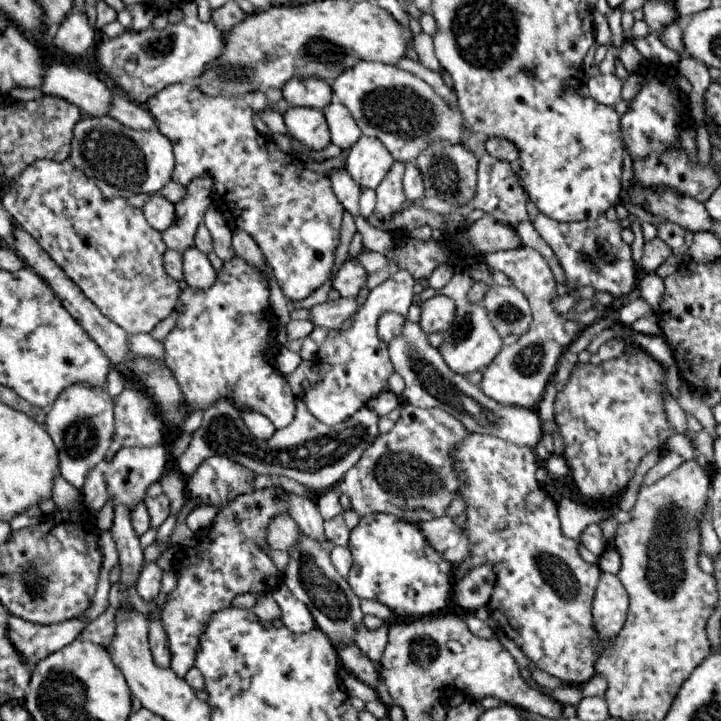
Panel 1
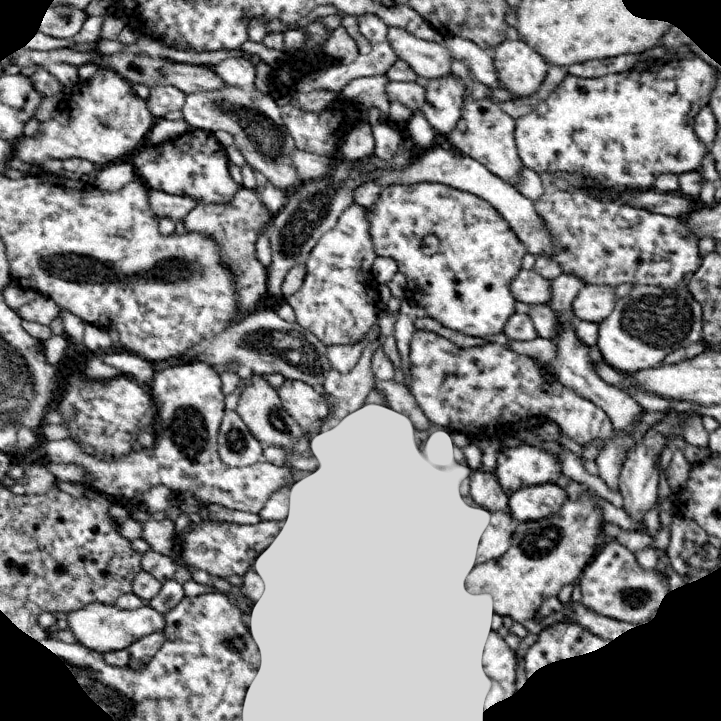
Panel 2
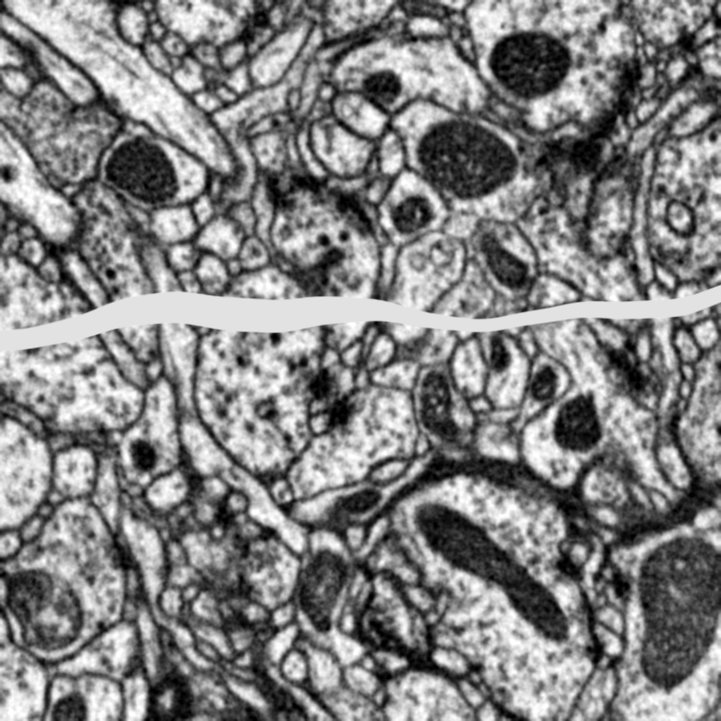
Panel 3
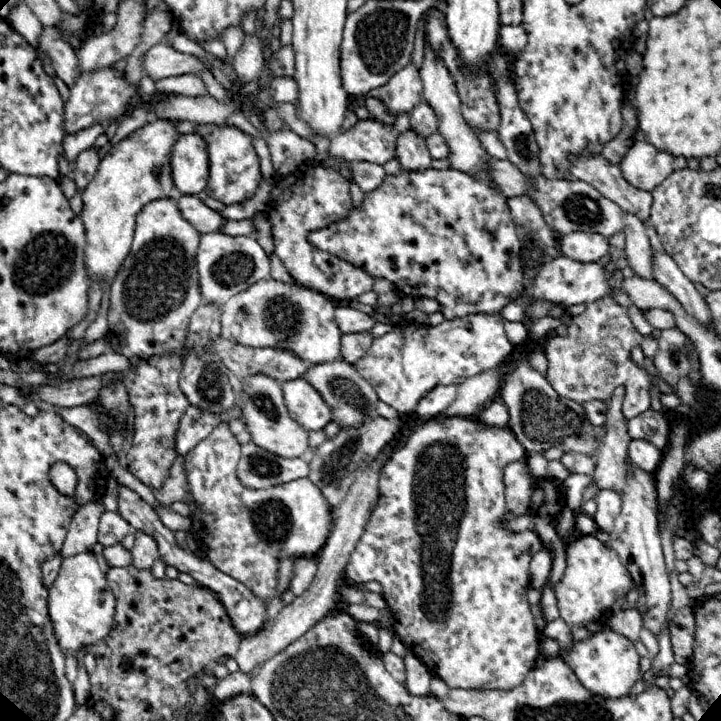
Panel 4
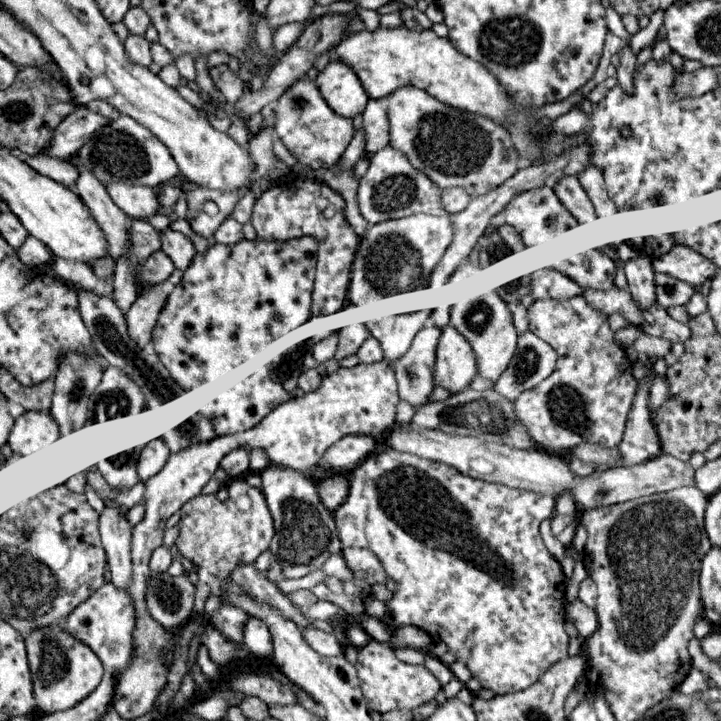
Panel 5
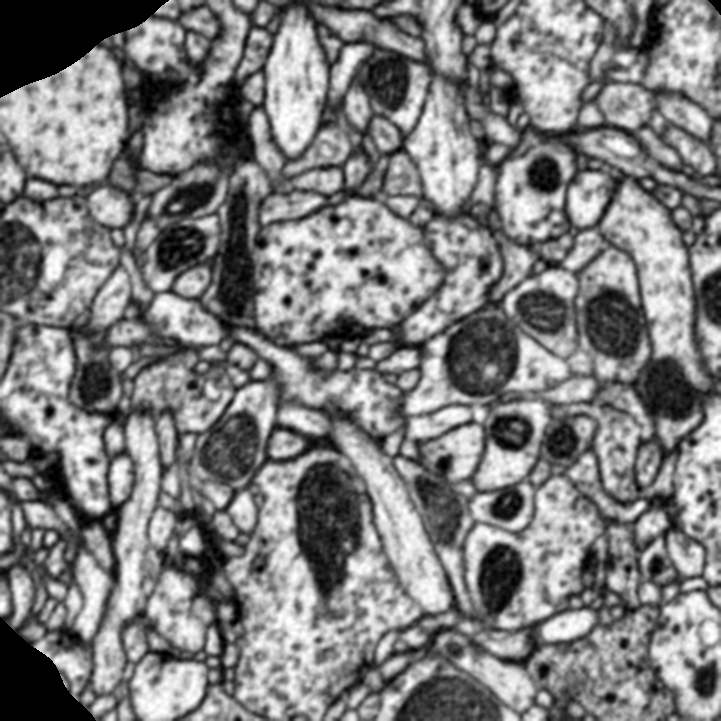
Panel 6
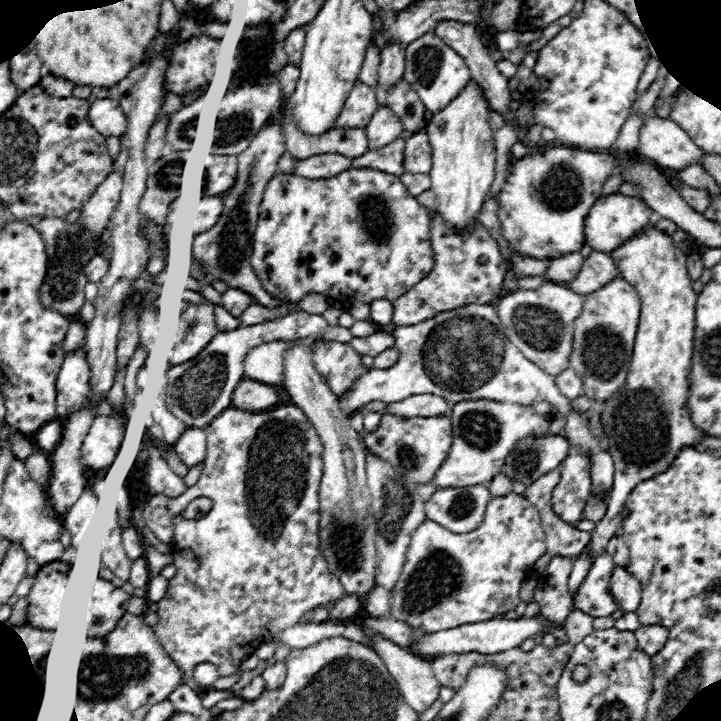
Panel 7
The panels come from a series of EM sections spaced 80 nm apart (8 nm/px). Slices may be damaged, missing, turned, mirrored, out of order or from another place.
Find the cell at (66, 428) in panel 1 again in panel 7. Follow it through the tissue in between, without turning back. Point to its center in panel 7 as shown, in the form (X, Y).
(107, 117)

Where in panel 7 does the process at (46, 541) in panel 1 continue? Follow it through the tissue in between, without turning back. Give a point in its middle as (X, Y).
(41, 157)

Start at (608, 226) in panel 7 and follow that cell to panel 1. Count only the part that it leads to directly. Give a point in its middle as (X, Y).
(311, 94)

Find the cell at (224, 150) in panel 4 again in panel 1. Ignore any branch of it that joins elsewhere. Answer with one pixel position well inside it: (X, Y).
(309, 127)

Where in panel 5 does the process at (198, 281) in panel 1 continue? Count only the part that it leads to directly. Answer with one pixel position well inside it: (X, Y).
(175, 245)

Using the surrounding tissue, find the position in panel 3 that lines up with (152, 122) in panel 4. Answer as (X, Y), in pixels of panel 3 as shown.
(356, 53)

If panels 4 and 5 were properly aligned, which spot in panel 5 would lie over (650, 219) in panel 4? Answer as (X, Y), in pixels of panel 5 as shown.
(87, 500)

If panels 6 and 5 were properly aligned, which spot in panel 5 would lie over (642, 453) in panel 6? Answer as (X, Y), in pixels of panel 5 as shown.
(570, 206)

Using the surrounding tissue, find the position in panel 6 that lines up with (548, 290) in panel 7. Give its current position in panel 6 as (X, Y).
(550, 276)

